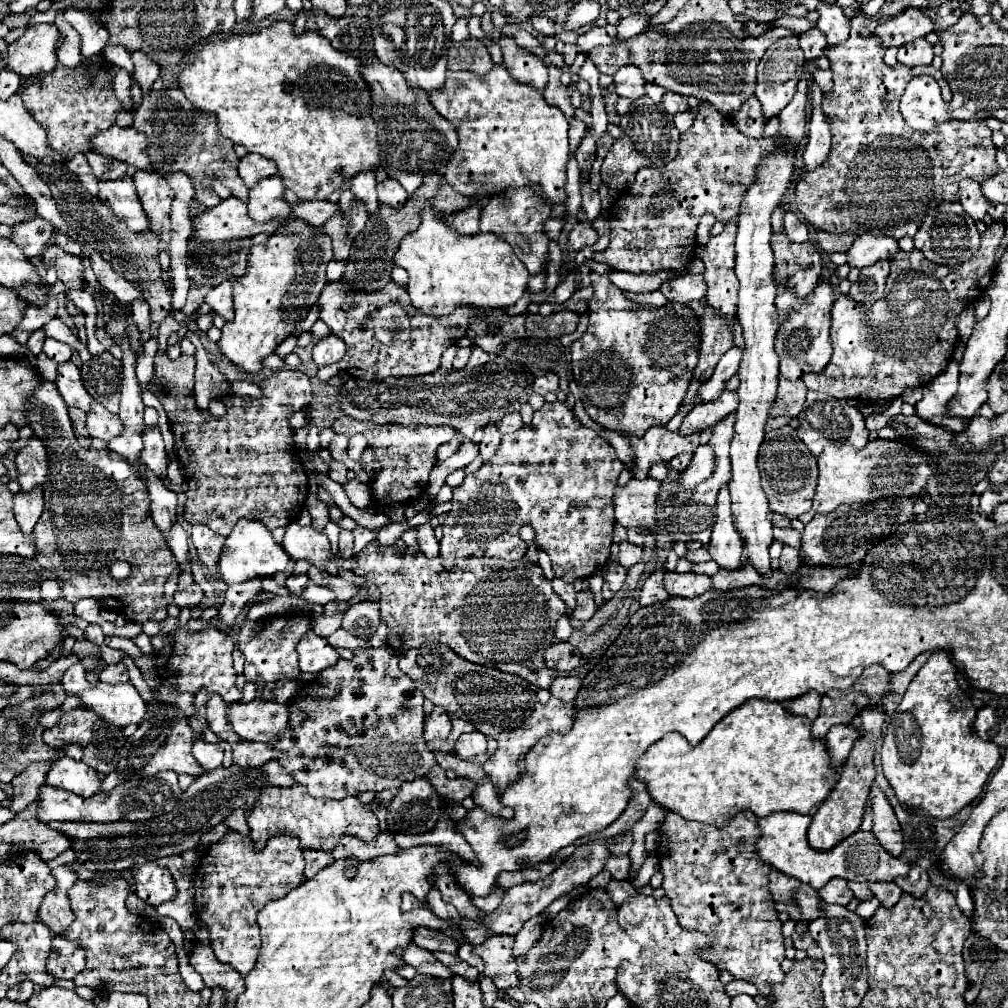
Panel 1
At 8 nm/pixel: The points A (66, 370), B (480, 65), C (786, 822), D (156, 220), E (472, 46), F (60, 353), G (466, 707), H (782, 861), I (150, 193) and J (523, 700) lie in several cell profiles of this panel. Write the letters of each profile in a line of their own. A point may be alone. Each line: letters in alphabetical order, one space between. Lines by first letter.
A
B E
C H
D I
F
G J

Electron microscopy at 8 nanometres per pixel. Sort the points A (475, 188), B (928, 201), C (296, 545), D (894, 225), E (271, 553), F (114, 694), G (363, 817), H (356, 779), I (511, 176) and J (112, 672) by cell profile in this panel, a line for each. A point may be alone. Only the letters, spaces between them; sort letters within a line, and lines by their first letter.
A I
B D
C
E
F
G
H
J

